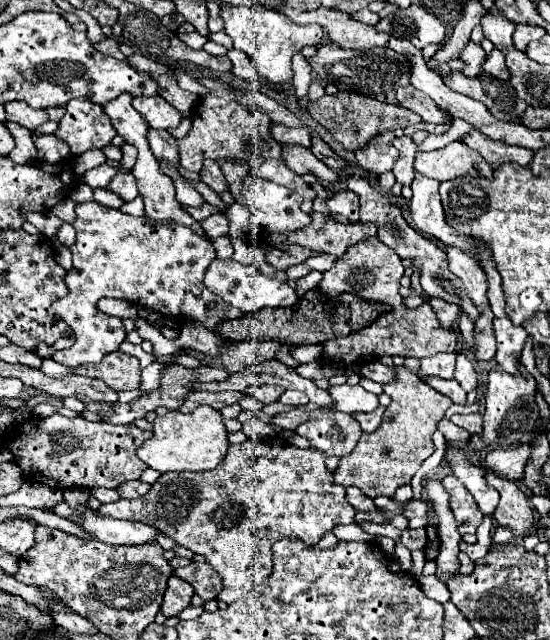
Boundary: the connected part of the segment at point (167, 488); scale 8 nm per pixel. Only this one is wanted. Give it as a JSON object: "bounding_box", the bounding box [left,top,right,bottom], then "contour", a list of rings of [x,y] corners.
{"bounding_box":[100,438,354,604],"contour":[[[248,438],[242,444],[230,444],[226,458],[214,470],[206,472],[166,472],[152,484],[146,496],[136,500],[118,500],[114,504],[102,504],[100,514],[108,514],[120,520],[138,520],[160,528],[162,534],[170,536],[178,546],[192,550],[194,554],[206,556],[206,562],[222,576],[224,590],[218,600],[232,604],[250,592],[250,584],[266,580],[270,576],[274,558],[272,544],[286,538],[298,536],[306,546],[316,546],[326,532],[332,532],[336,524],[352,524],[354,506],[346,500],[344,488],[332,482],[332,472],[324,464],[326,454],[316,448],[296,448],[284,438]]]}

